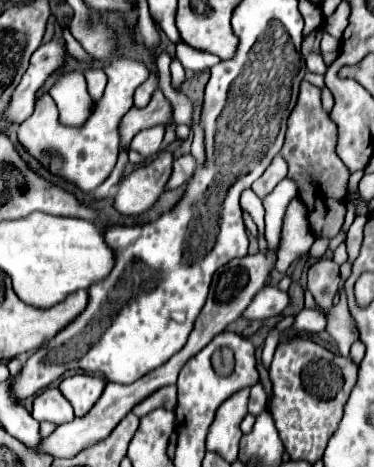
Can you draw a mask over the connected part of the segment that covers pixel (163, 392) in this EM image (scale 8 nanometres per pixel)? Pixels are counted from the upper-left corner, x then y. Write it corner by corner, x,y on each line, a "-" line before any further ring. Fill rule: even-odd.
166,386
166,388
160,388
160,390
156,390
154,394
150,394
144,402
140,402
138,406
134,406
134,414
136,416
144,416
144,414
148,414
150,410
154,410
154,408
166,408
166,410
170,410
170,412
174,412
176,410
176,404
178,404
178,400
176,400
176,386

